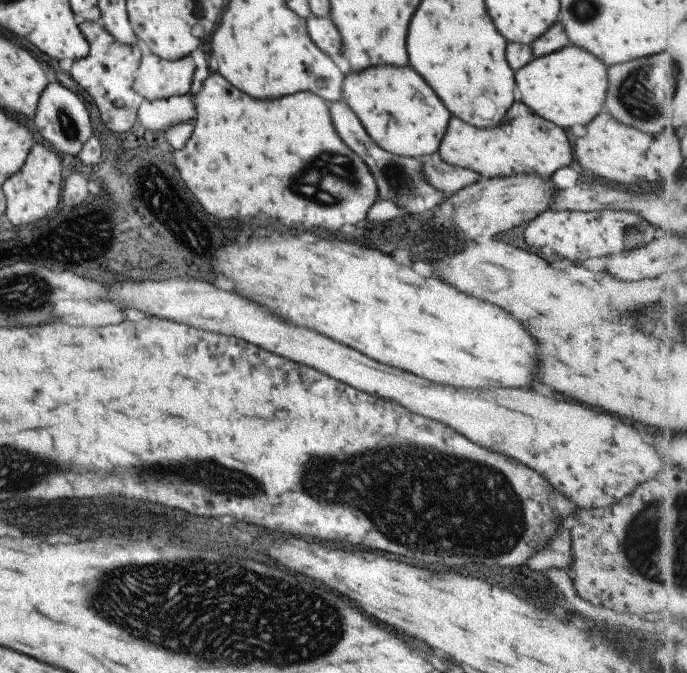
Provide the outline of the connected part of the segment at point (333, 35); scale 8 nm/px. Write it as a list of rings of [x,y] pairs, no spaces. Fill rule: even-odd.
[[[309,15],[305,19],[305,32],[307,32],[307,38],[323,54],[337,56],[337,54],[341,54],[341,40],[339,40],[339,32],[331,24],[333,22],[329,22],[327,17],[313,17]]]

